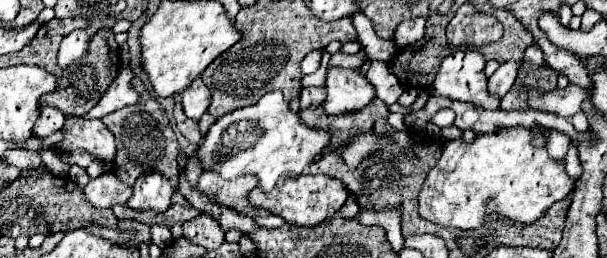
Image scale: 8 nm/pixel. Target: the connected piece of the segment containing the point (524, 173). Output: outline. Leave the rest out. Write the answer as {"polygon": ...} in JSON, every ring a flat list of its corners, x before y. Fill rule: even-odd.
{"polygon":[[510,127,510,129,496,131,496,133,478,135,478,139,474,139,472,143,466,143,462,139,448,141,444,145,442,157,428,171,428,175,422,183,422,189,418,193,420,215,426,215,432,223,440,223,444,227,458,227,462,231,476,229,476,227,482,227,486,223,486,215,490,215,490,213,486,213,486,207,484,207,486,199,494,199,496,213,510,221,534,223,540,217,544,217,546,211,556,201,562,201,572,191,574,179,566,173,564,159,562,161,550,159,546,147,532,147,532,139,534,139,534,129]]}

